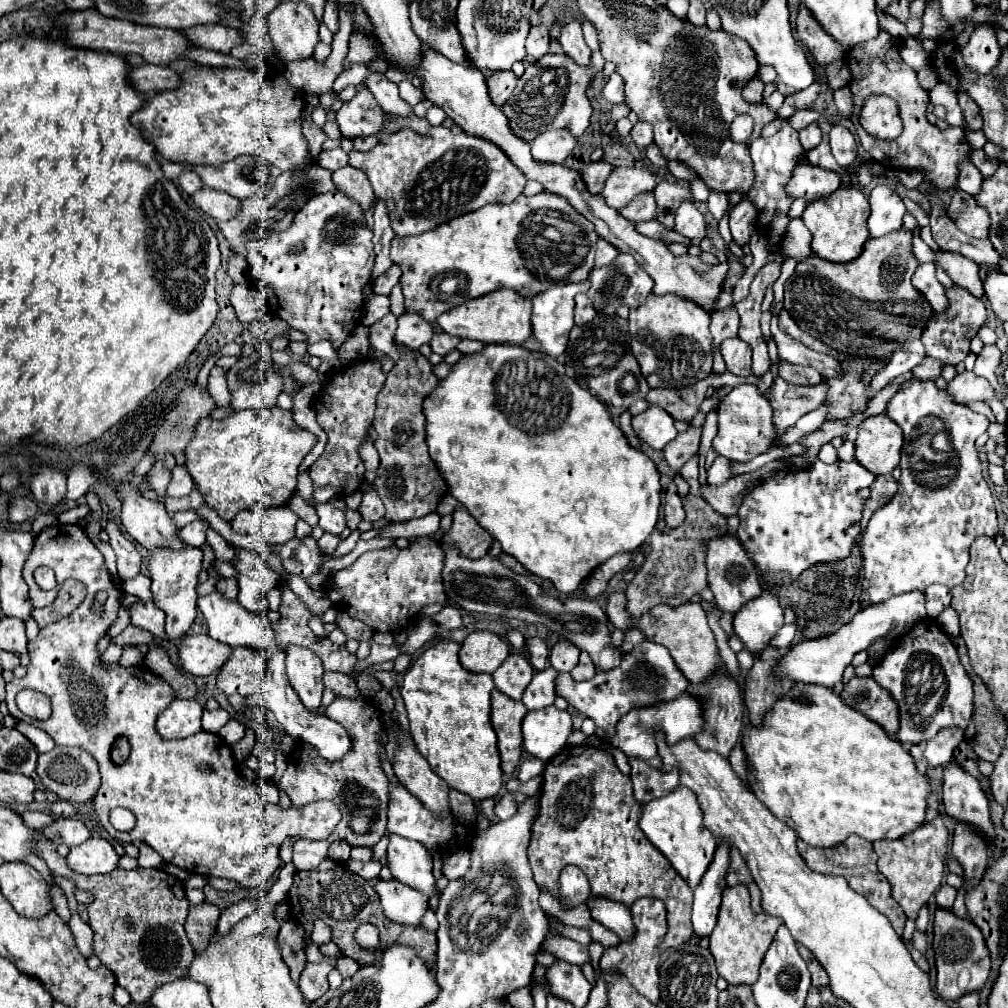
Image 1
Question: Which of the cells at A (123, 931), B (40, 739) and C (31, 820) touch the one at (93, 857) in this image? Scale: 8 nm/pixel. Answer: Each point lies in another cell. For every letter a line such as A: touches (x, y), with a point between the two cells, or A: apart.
A: touches (85, 873)
B: apart
C: apart

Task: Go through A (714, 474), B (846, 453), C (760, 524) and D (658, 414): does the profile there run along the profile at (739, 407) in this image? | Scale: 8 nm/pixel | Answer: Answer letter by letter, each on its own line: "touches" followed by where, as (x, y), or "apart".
A: touches (725, 457)
B: apart
C: apart
D: apart

